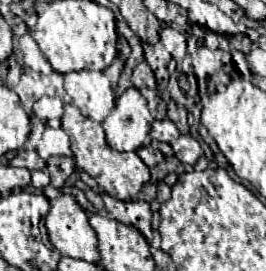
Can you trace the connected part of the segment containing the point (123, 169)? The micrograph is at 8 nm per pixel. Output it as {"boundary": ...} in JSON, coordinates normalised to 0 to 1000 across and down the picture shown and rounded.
{"boundary":[[[244,384],[244,421],[229,435],[229,465],[267,509],[267,554],[289,598],[289,620],[327,635],[410,723],[440,738],[515,731],[530,686],[560,672],[560,620],[508,561],[440,561],[395,524],[395,494],[372,450],[320,435],[274,384]]]}

